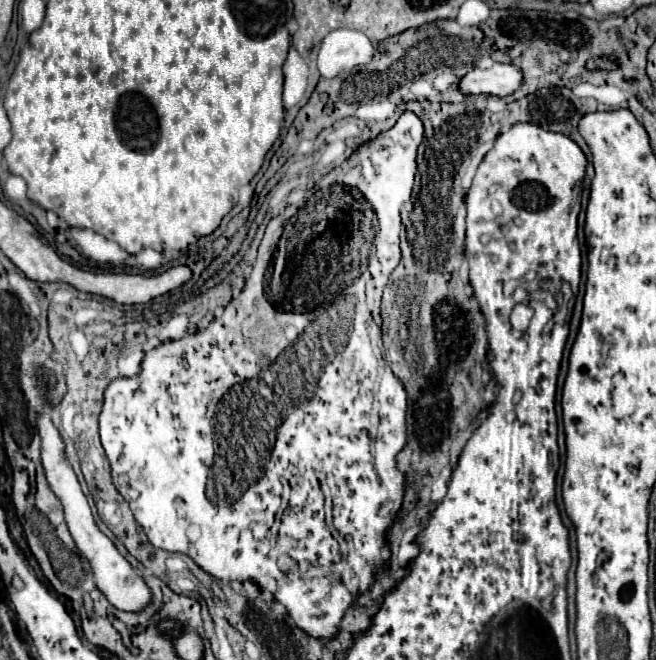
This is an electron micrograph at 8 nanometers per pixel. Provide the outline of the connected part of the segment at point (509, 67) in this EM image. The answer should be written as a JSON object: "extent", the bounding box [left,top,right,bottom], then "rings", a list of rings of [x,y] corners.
{"extent":[460,62,522,96],"rings":[[[494,62],[490,68],[474,68],[460,80],[460,90],[464,94],[492,94],[510,96],[522,86],[522,70],[514,64]]]}

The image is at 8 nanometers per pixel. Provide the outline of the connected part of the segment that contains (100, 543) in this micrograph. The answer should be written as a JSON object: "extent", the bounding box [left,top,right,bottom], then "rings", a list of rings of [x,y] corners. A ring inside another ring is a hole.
{"extent":[38,404,152,612],"rings":[[[46,404],[38,416],[38,428],[40,428],[40,436],[42,436],[42,464],[46,468],[46,478],[48,478],[50,488],[54,490],[54,494],[60,498],[60,502],[64,506],[68,530],[70,530],[72,538],[76,538],[76,546],[82,546],[82,552],[88,554],[88,560],[96,560],[96,562],[90,562],[96,572],[96,586],[108,598],[108,602],[122,612],[142,612],[152,602],[152,590],[138,576],[138,572],[130,566],[130,562],[116,550],[112,540],[98,530],[98,526],[92,518],[88,500],[78,484],[78,478],[76,478],[74,470],[70,468],[70,464],[66,462],[64,442],[62,442],[58,428],[52,422],[52,416],[54,416],[54,408],[50,408],[50,404]],[[144,584],[146,584],[146,588],[140,588]],[[126,586],[130,586],[130,588],[126,588]]]}

